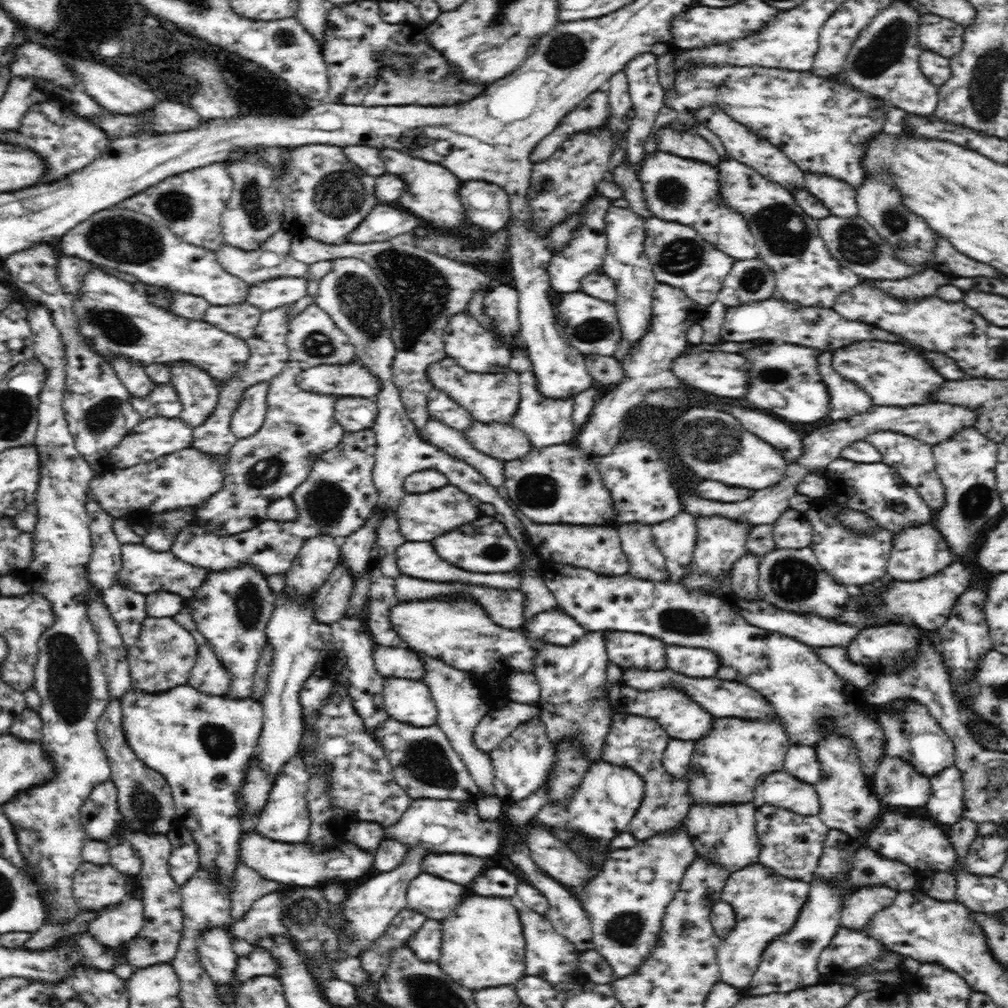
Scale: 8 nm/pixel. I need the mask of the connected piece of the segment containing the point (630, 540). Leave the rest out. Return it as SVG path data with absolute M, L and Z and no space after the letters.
M630 522L616 529L630 567L627 574L650 582L666 582L671 578L665 566L664 555L655 545L651 525Z

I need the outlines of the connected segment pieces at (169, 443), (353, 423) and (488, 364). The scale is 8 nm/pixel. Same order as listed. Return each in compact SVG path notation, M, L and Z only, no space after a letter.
M150 418L144 420L136 426L136 430L132 434L124 436L122 442L116 445L110 453L111 468L125 469L143 462L152 462L160 456L178 452L182 448L188 448L192 444L192 430L184 426L184 422L180 418Z
M359 396L339 397L335 400L336 422L347 432L373 429L378 414L376 401Z
M468 310L450 318L443 335L443 345L445 346L445 354L456 360L456 364L468 372L496 374L496 370L509 368L511 360L509 348L494 338L491 332L484 330L484 327L472 315L468 314Z

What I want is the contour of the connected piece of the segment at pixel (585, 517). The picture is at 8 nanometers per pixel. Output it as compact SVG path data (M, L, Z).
M554 445L543 449L532 449L522 458L504 463L503 488L513 507L520 509L534 522L540 524L604 525L615 524L614 505L611 494L603 483L596 463L582 456L575 446Z

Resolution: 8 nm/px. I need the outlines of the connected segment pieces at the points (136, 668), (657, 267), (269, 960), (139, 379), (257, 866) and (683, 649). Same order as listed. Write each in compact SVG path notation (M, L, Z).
M171 616L150 618L142 622L138 640L127 647L130 665L131 688L148 694L164 692L172 687L185 684L196 662L197 642Z
M650 217L644 221L645 253L652 263L658 283L681 289L694 303L711 306L717 302L725 276L735 260L725 252L706 242L691 226Z
M255 948L245 957L239 957L235 968L235 984L244 984L256 976L274 975L278 967L277 960L267 950Z
M115 357L110 364L128 392L136 398L144 398L152 392L154 382L146 376L142 366L136 366L132 362L134 361L130 361L128 357Z
M255 831L244 832L240 836L239 842L239 862L252 867L262 878L270 879L282 885L293 885L297 887L320 887L328 882L359 882L370 876L370 868L374 862L374 854L364 852L362 848L356 848L350 842L350 856L348 856L348 844L344 846L334 846L332 850L318 850L302 842L300 844L286 844L274 842L270 838L265 838Z
M668 646L666 660L670 670L690 678L712 678L722 665L716 653L688 654L688 646Z

